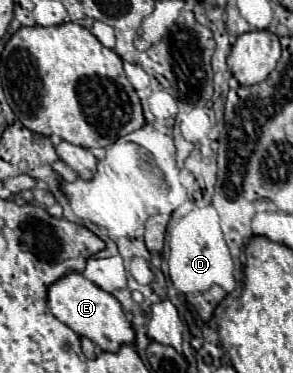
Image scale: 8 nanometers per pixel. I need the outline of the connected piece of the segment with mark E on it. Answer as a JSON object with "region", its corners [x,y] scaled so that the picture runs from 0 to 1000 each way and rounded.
{"region":[[[235,727],[167,769],[167,828],[263,898],[304,903],[317,920],[331,920],[338,936],[406,936],[413,925],[461,914],[454,877],[433,861],[413,812],[379,786],[311,759],[283,732]]]}

